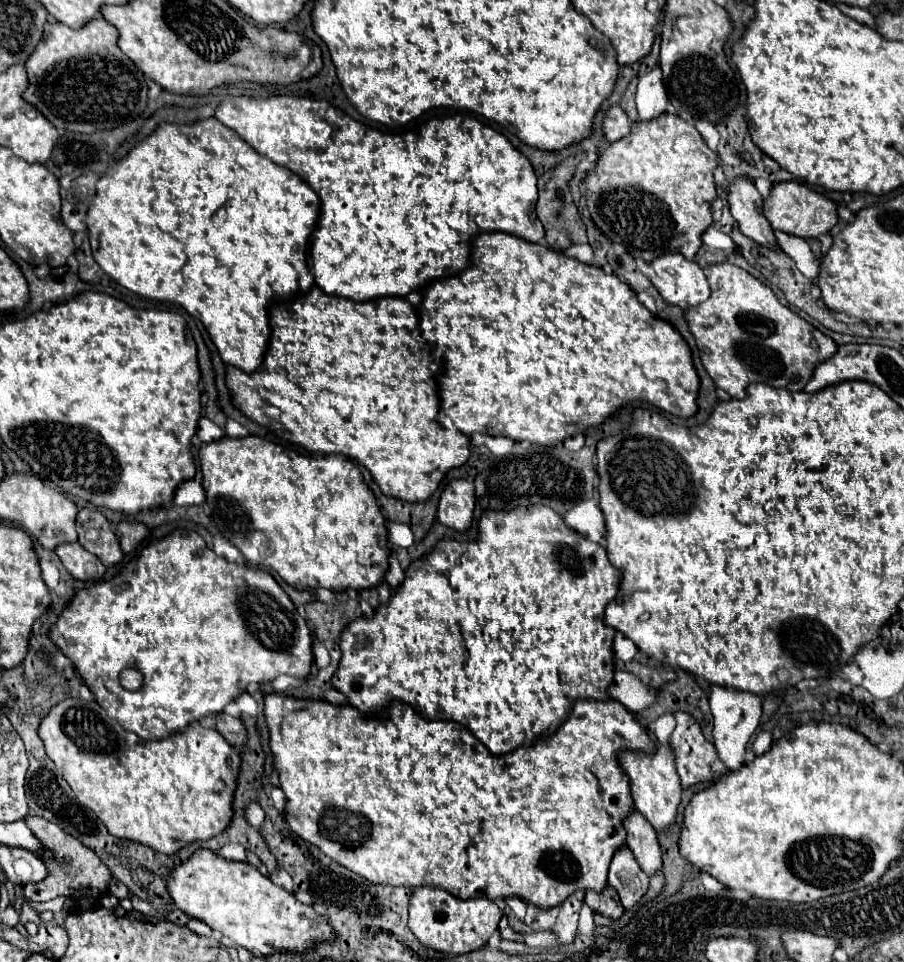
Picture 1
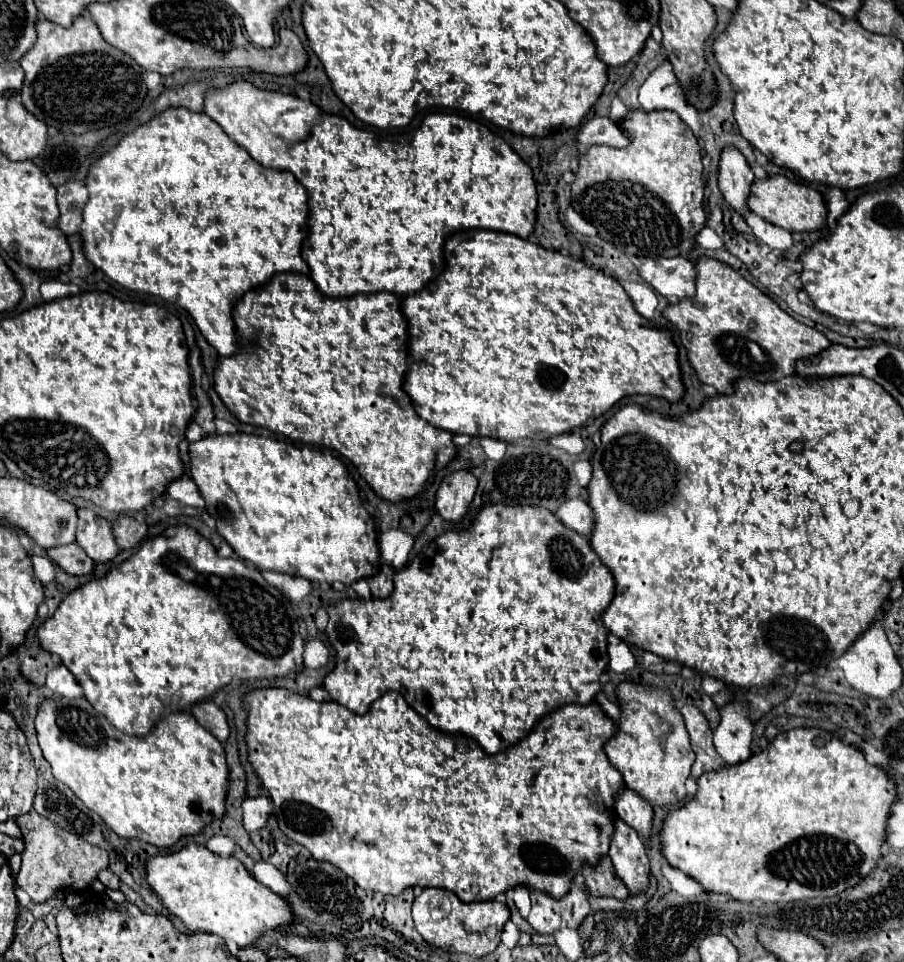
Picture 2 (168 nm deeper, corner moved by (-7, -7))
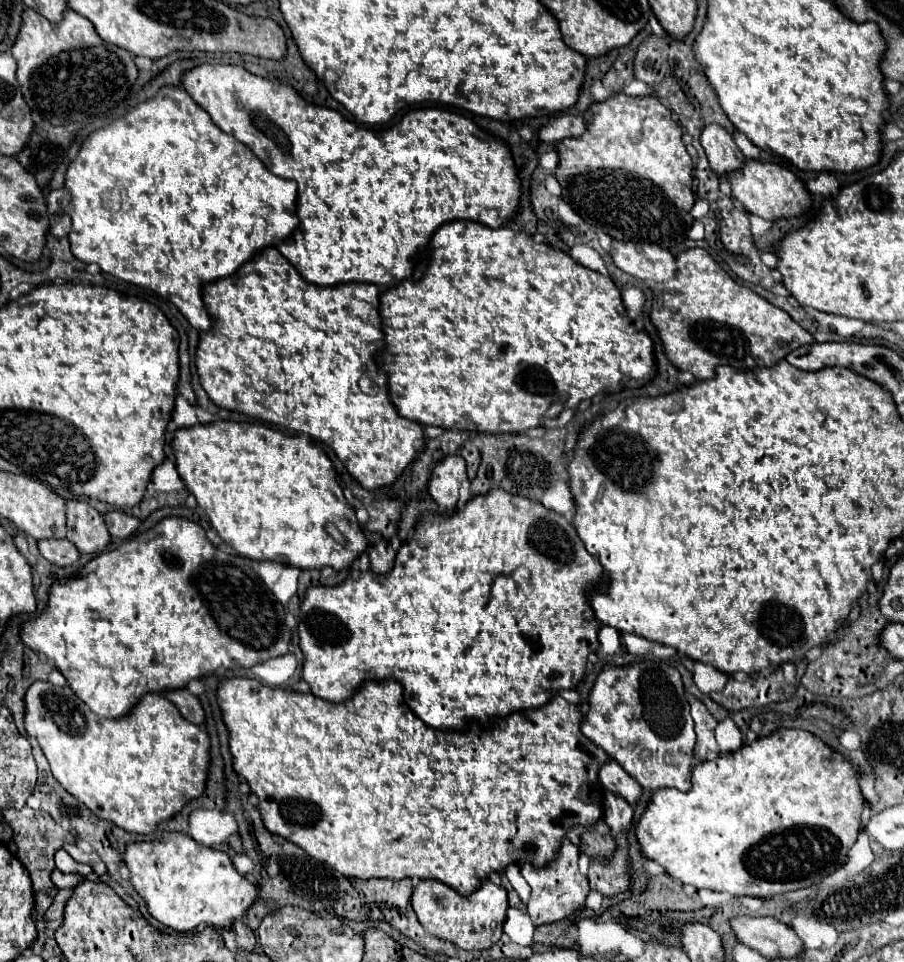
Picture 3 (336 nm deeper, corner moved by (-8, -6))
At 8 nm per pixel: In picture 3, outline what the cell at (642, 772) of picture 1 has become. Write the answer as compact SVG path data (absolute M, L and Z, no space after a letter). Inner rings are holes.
M643 660L627 668L611 668L597 676L589 696L591 710L581 732L615 758L623 770L647 790L691 788L691 760L695 746L693 720L681 674L663 660Z

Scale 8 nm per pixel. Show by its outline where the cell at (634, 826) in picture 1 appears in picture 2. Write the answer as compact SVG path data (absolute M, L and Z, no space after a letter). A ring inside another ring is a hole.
M624 787L614 797L614 809L616 809L616 805L618 805L618 817L624 819L626 823L630 823L630 827L634 827L642 839L648 839L650 829L652 829L650 803L646 799L642 799L642 795L638 795L636 791Z

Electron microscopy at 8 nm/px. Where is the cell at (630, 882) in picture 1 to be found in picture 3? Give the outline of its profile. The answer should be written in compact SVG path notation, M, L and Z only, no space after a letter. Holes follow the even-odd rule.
M607 792L603 800L603 818L607 826L611 826L611 836L617 840L619 834L627 834L627 830L631 828L633 808L621 796Z

